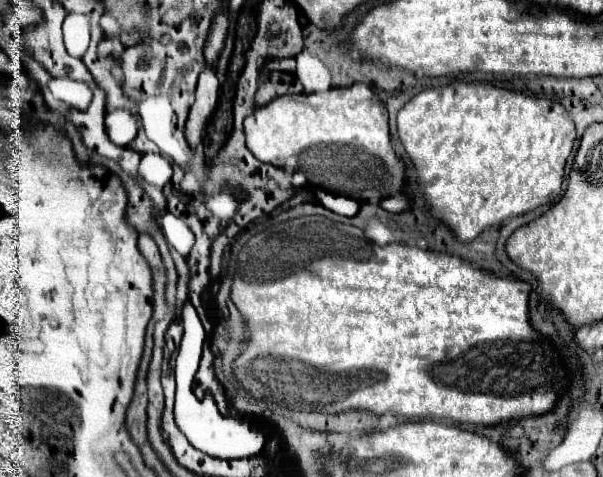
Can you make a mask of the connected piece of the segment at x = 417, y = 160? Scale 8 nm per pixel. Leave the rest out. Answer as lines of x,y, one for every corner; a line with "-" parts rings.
452,81
422,89
398,113
400,141
416,167
416,181
422,183
432,213
448,223
460,241
476,239
486,227
500,225
510,217
538,209
562,191
564,167
576,141
574,121
560,101
510,91
492,83

